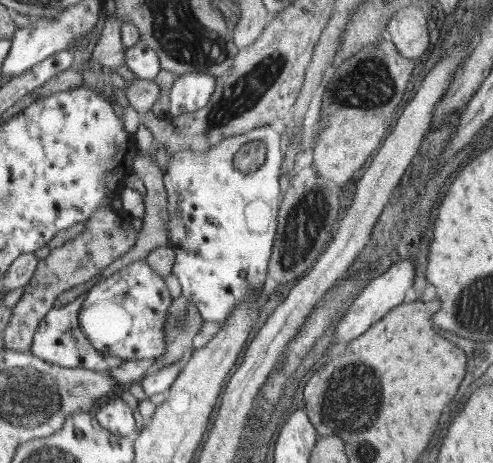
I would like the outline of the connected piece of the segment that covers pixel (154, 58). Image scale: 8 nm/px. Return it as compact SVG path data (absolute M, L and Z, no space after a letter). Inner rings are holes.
M141 39L135 47L125 47L126 66L139 79L155 81L161 72L160 55Z

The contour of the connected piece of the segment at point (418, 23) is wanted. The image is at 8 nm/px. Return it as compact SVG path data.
M409 5L401 7L387 21L386 31L401 56L418 60L425 52L429 42L425 17L425 11L421 7Z

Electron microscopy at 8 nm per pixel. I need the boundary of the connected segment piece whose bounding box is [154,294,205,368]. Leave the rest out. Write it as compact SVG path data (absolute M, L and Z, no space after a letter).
M182 294L173 299L165 325L165 342L167 351L154 360L156 368L165 368L171 364L187 360L196 349L193 345L195 336L201 332L205 320L187 296Z

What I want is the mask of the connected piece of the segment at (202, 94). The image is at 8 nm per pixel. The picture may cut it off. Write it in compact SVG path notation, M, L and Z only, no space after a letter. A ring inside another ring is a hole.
M185 74L175 78L170 91L169 116L194 114L212 100L217 80L211 74Z

